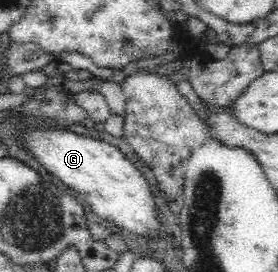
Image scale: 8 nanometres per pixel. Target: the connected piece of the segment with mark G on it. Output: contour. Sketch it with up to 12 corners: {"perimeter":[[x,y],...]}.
{"perimeter":[[27,129],[43,167],[101,219],[162,238],[143,174],[118,148]]}

